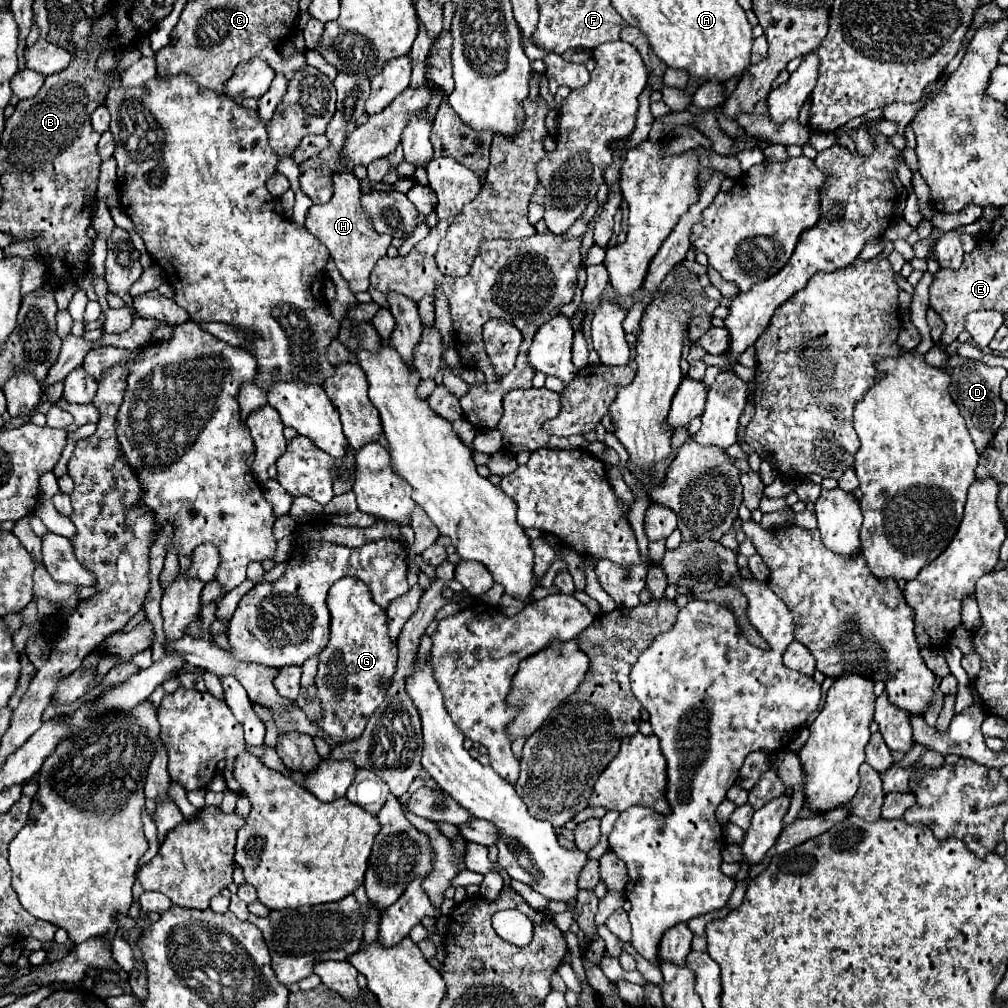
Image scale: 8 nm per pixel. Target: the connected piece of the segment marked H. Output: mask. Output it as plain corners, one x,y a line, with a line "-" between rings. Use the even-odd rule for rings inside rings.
334,174
332,200
322,206
312,206
306,216
308,232
314,234
330,250
330,256
342,278
350,284
352,294
366,292
370,288
370,272
376,262
386,256
386,250
392,240
390,236
374,232
372,224
368,224
368,218
360,208
360,192
360,182
352,174

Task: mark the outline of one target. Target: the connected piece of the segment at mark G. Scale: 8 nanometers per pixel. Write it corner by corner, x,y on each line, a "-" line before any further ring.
340,578
328,592
328,608
332,612
332,632
330,642
324,652
320,652
318,662
318,674
316,674
316,692
322,706
322,716
314,720
314,724
334,742
344,744
348,740
360,738
360,734
366,728
366,722
374,714
374,710
380,706
386,694
386,686
390,684
394,672
396,672
396,644
388,636
386,628
386,612
372,602
370,592
362,580
356,578

